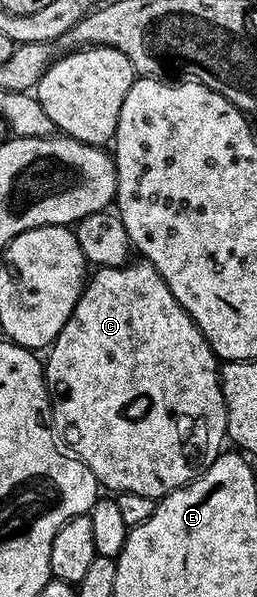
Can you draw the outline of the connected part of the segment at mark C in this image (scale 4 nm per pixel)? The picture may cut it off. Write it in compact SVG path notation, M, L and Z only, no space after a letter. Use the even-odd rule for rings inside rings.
M146 260L138 261L128 261L124 266L104 266L96 269L88 277L83 294L77 300L69 320L65 320L65 328L61 328L61 332L46 351L48 354L47 358L45 354L45 377L47 392L51 395L53 429L61 439L62 445L89 467L100 487L107 489L108 486L111 489L108 491L115 494L138 492L141 496L158 500L177 488L188 486L193 479L199 477L207 467L213 464L213 460L219 458L224 449L223 442L225 443L227 438L227 409L223 399L223 389L219 383L220 359L216 358L211 351L211 346L189 316L189 312L185 312L185 308L177 304L173 292L169 292L169 284L165 284L157 268L153 268Z

